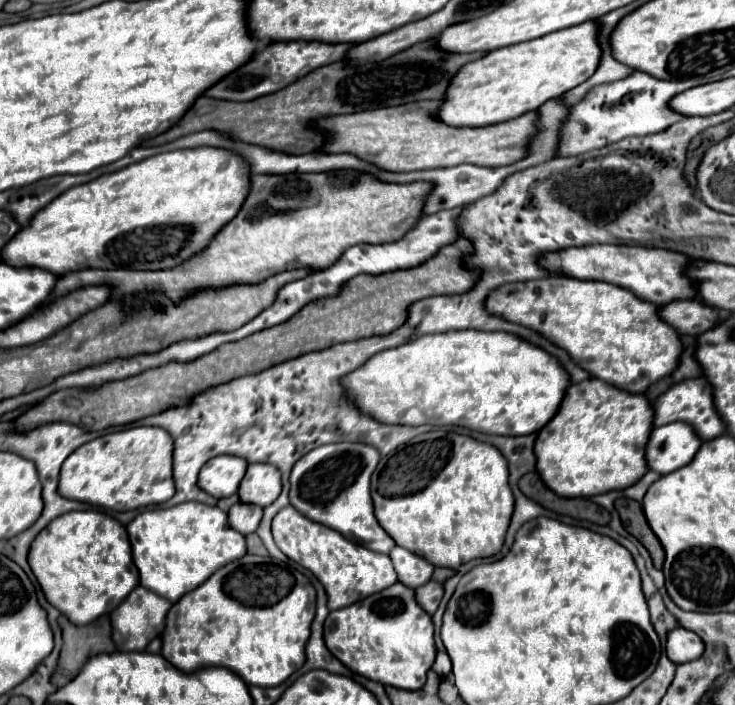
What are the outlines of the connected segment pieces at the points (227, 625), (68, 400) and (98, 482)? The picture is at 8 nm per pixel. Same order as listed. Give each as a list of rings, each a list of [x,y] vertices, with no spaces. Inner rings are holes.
[[[244,555],[242,559],[220,567],[198,589],[186,593],[170,607],[170,613],[166,615],[166,629],[162,633],[160,655],[182,673],[194,673],[204,667],[224,667],[242,677],[246,685],[276,687],[306,661],[304,649],[310,637],[314,605],[316,591],[298,569],[274,557]]]
[[[456,239],[454,243],[442,247],[428,261],[400,271],[390,271],[382,275],[358,275],[350,283],[346,283],[344,291],[338,297],[322,299],[306,305],[300,313],[296,313],[286,323],[280,323],[270,329],[262,329],[242,341],[226,343],[216,351],[190,361],[190,363],[168,363],[130,379],[112,381],[102,385],[98,391],[84,389],[64,389],[50,395],[46,401],[28,409],[14,423],[22,429],[32,425],[42,425],[46,421],[68,421],[80,425],[90,431],[102,431],[110,425],[124,425],[142,419],[144,415],[154,415],[170,405],[178,405],[186,399],[192,399],[200,391],[228,383],[232,379],[266,371],[274,365],[280,365],[288,359],[296,359],[298,355],[310,351],[322,351],[338,343],[358,341],[364,337],[388,335],[398,329],[406,321],[406,311],[414,301],[432,297],[432,295],[454,295],[466,293],[476,281],[478,273],[464,269],[462,255],[472,253],[472,245],[466,239]]]
[[[132,427],[96,437],[64,461],[58,491],[62,497],[108,511],[164,503],[176,491],[172,479],[172,451],[174,441],[162,427]]]

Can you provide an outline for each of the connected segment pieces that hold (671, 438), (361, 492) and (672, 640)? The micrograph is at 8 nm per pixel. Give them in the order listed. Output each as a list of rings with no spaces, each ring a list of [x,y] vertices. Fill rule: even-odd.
[[[670,423],[656,427],[650,433],[650,441],[646,445],[646,463],[650,471],[660,475],[668,475],[684,465],[688,465],[696,451],[700,449],[702,439],[688,423]]]
[[[332,443],[306,453],[290,473],[290,505],[308,519],[336,529],[350,541],[370,551],[390,553],[396,545],[378,525],[370,497],[370,477],[380,461],[380,453],[364,443]]]
[[[672,629],[672,633],[666,637],[666,655],[672,663],[686,663],[694,661],[704,653],[702,639],[686,629]]]

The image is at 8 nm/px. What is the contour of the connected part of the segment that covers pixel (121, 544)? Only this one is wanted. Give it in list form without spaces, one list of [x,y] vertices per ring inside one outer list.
[[[70,511],[50,521],[50,525],[46,525],[46,529],[42,529],[42,533],[38,533],[38,537],[32,541],[28,563],[48,603],[64,613],[74,625],[86,625],[100,615],[112,613],[138,585],[138,569],[132,561],[132,549],[126,537],[126,529],[114,517],[102,511]]]

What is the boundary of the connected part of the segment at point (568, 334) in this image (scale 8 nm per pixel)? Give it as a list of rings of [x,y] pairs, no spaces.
[[[546,277],[538,281],[546,319],[542,335],[568,351],[576,365],[618,389],[644,393],[650,383],[670,375],[680,359],[682,343],[674,327],[658,317],[654,303],[638,299],[628,289],[570,277]]]

